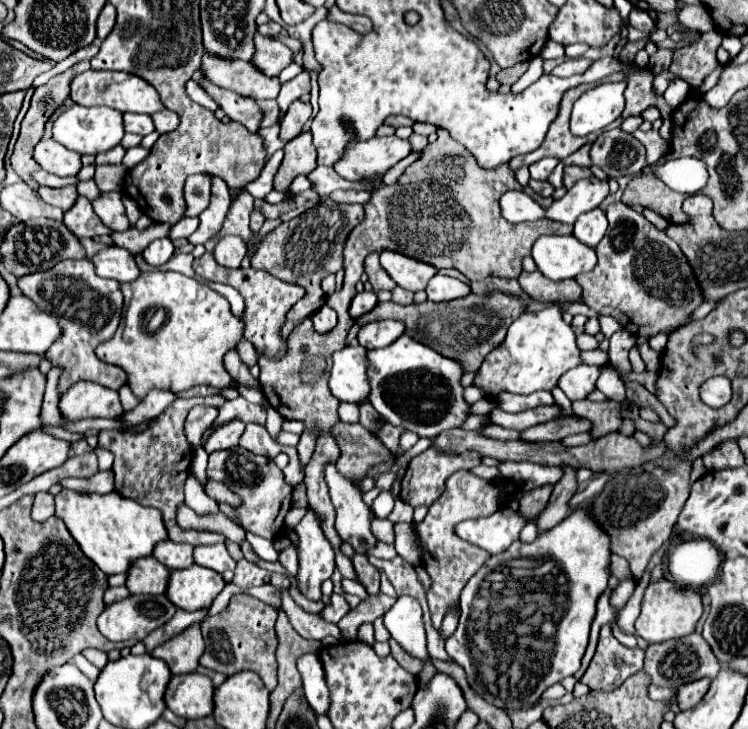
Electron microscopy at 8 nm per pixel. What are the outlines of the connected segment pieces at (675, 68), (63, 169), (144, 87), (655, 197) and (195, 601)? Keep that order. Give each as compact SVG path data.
M704 32L700 42L686 44L676 50L672 56L670 72L682 76L690 86L700 86L702 80L718 68L716 62L716 48L718 48L720 34Z
M44 130L42 140L36 144L34 160L40 164L42 170L56 176L76 176L82 168L80 154L64 148L62 144L56 144L50 130Z
M88 70L70 82L70 98L72 102L80 106L110 106L120 112L140 112L140 114L154 114L158 110L164 110L164 104L158 96L158 92L138 76L126 74L126 72L96 72Z
M646 168L640 176L632 178L624 190L622 202L624 204L634 204L638 208L652 208L672 224L686 224L690 218L682 210L682 202L688 196L678 194L668 190L660 180L656 180L650 174L650 168Z
M192 564L184 570L172 570L168 576L166 596L168 600L182 610L200 610L210 608L212 600L224 588L220 574Z

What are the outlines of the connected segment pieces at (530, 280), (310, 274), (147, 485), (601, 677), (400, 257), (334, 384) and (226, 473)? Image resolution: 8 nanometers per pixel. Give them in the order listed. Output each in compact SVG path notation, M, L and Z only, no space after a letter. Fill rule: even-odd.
M540 270L522 272L518 282L522 292L538 302L576 302L582 294L576 280L552 282Z
M322 200L318 206L306 210L304 214L282 222L270 234L260 240L260 248L252 258L254 270L266 270L282 282L298 284L306 290L304 298L300 298L288 312L286 324L282 326L280 334L286 338L306 316L316 312L324 304L324 292L320 282L328 274L336 274L342 268L342 248L348 234L354 230L356 224L364 220L362 204L338 204L334 200Z
M220 394L203 398L190 398L190 400L174 400L174 404L168 406L166 414L176 412L176 416L174 414L158 416L146 430L142 430L138 434L118 434L116 430L102 430L98 436L100 446L114 452L114 466L112 466L112 470L116 474L114 490L118 494L122 494L124 498L132 498L144 506L158 508L164 516L168 538L172 542L188 542L192 546L226 542L226 536L222 536L218 532L186 530L186 528L178 526L178 522L176 522L176 510L180 504L184 504L184 480L188 478L190 464L192 464L192 450L190 450L190 444L188 444L186 434L184 434L184 420L188 416L188 410L196 404L219 408L226 401L227 399ZM168 420L176 422L176 426L172 428L168 424Z
M610 624L602 626L600 640L596 654L582 676L582 684L586 684L590 690L614 690L618 688L628 676L642 670L644 662L644 650L626 648L622 646L614 636Z
M382 252L380 254L380 264L382 268L388 272L388 276L404 290L424 290L428 280L438 272L434 266L424 264L424 262L416 262L404 254L398 252Z
M346 346L332 354L328 376L330 392L342 402L360 402L368 396L368 358L366 348Z
M236 446L228 452L212 452L208 458L208 478L228 484L232 492L236 492L244 504L238 508L242 526L262 538L274 540L284 530L284 518L292 506L292 486L284 480L282 470L274 464L274 460L266 456L252 454L250 450Z

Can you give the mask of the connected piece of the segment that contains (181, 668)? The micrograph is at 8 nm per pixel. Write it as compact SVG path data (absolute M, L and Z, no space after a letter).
M194 624L186 628L182 634L174 636L172 640L156 646L152 650L152 656L164 660L172 674L188 674L198 668L202 652L204 652L204 640L200 634L200 626Z

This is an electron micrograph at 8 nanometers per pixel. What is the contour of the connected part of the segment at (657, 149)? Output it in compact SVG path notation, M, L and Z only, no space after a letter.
M636 130L636 132L632 132L632 136L636 140L640 140L642 146L648 150L648 162L656 162L656 160L660 160L666 154L664 140L662 140L662 136L656 130L648 130L646 132Z

